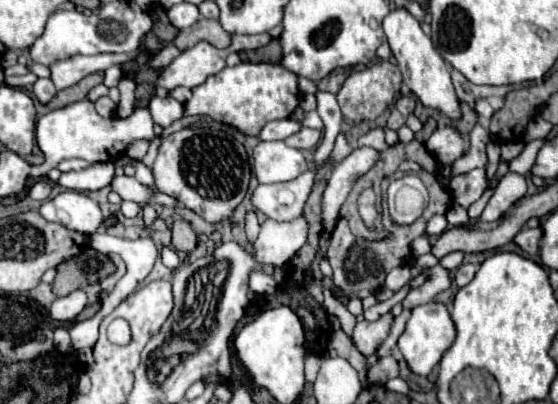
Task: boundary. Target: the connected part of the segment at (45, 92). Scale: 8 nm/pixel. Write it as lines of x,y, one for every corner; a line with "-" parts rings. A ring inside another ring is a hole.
37,79
33,85
33,95
41,101
41,103
49,103
55,97
55,85
51,79

